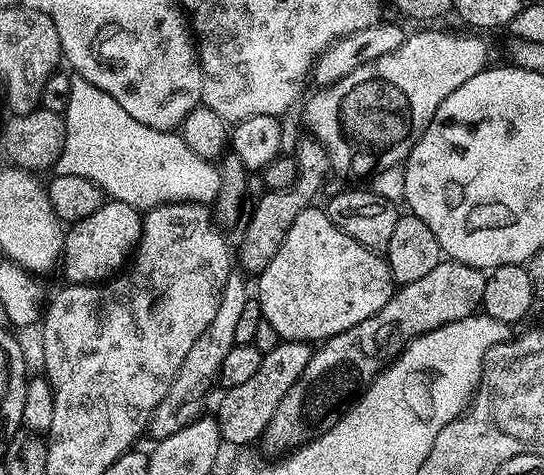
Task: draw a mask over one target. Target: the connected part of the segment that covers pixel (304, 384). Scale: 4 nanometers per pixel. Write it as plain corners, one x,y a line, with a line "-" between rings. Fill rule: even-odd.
442,260
422,280
399,287
370,320
346,328
346,332
327,339
313,353
294,388
282,396
282,404
278,404
278,412
270,420
266,438
276,446
295,448
332,430
382,367
395,360
412,339
477,313
483,307
485,292
485,271
451,260

